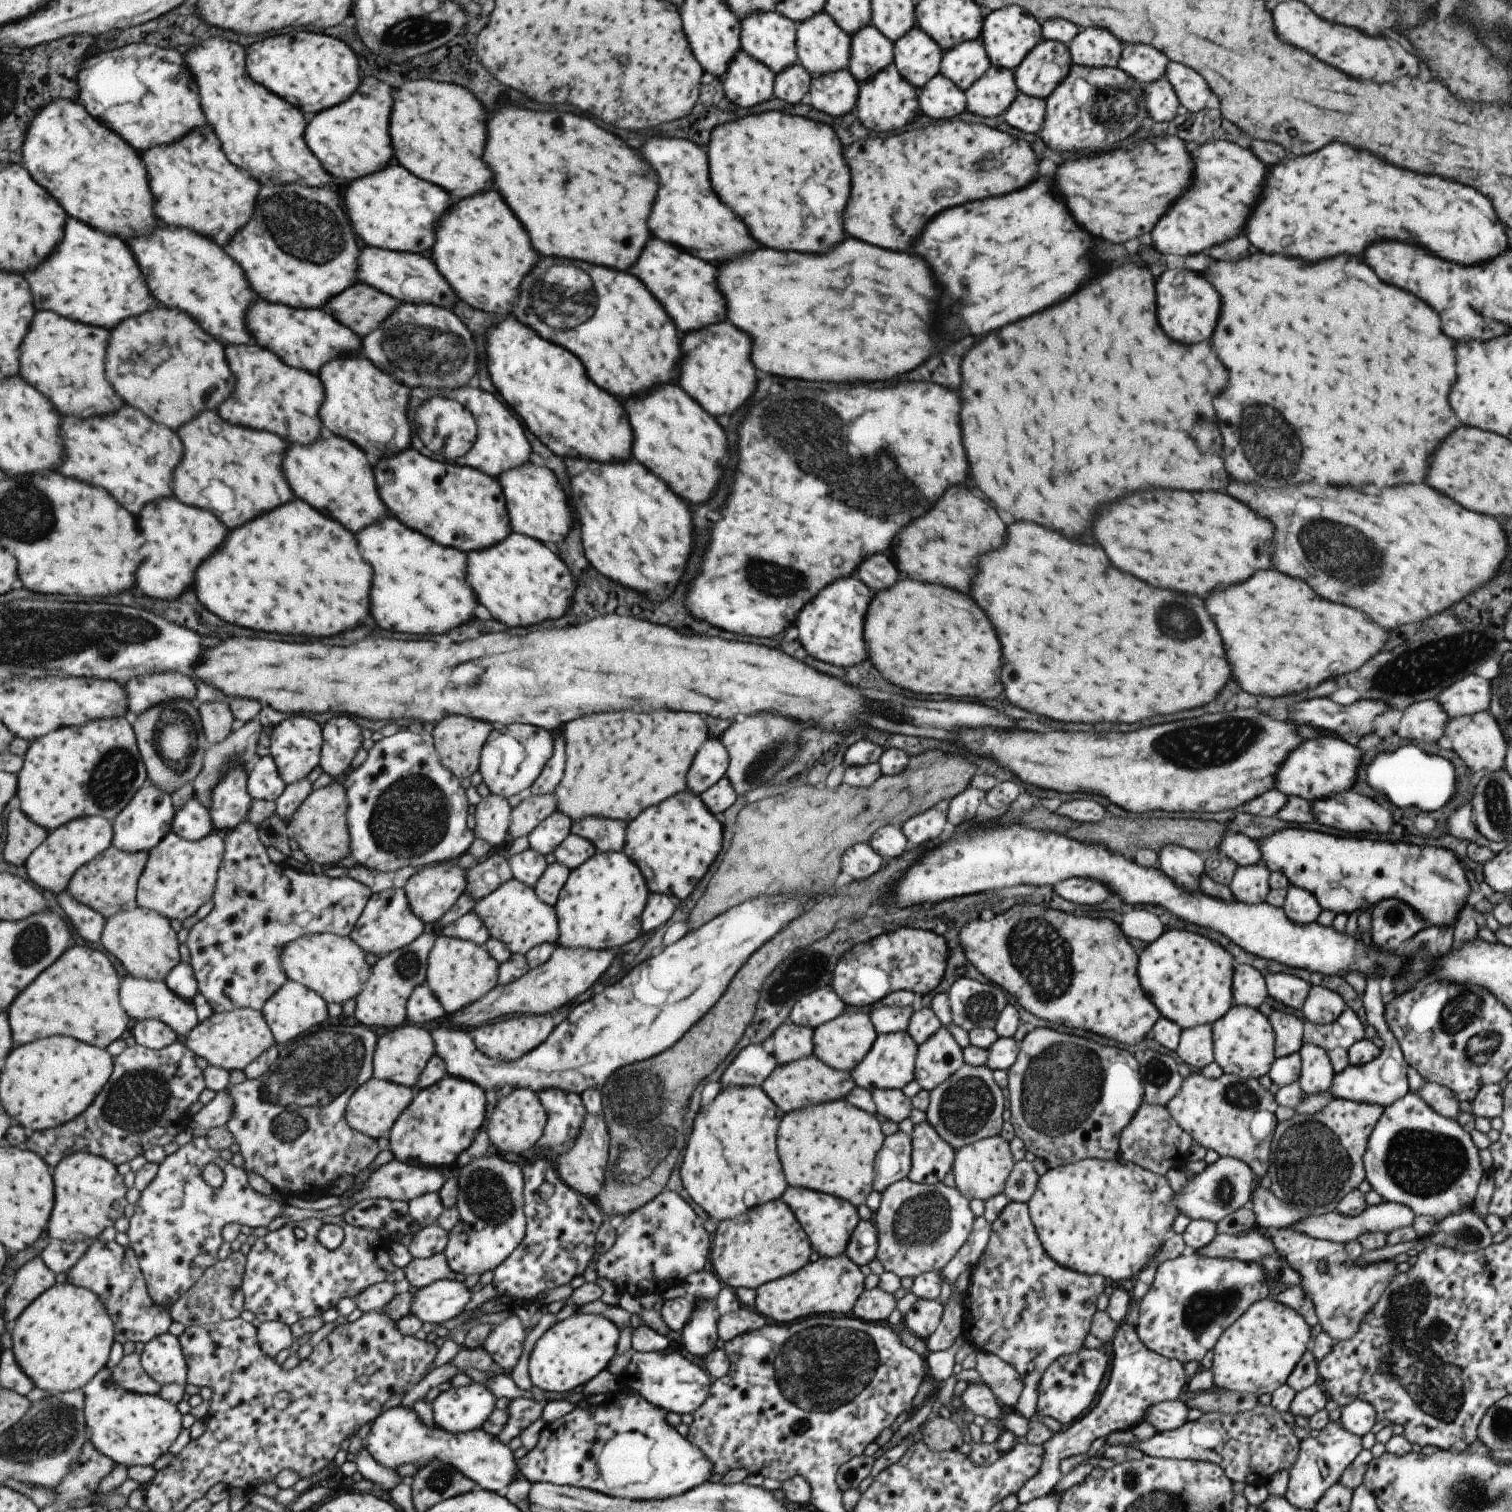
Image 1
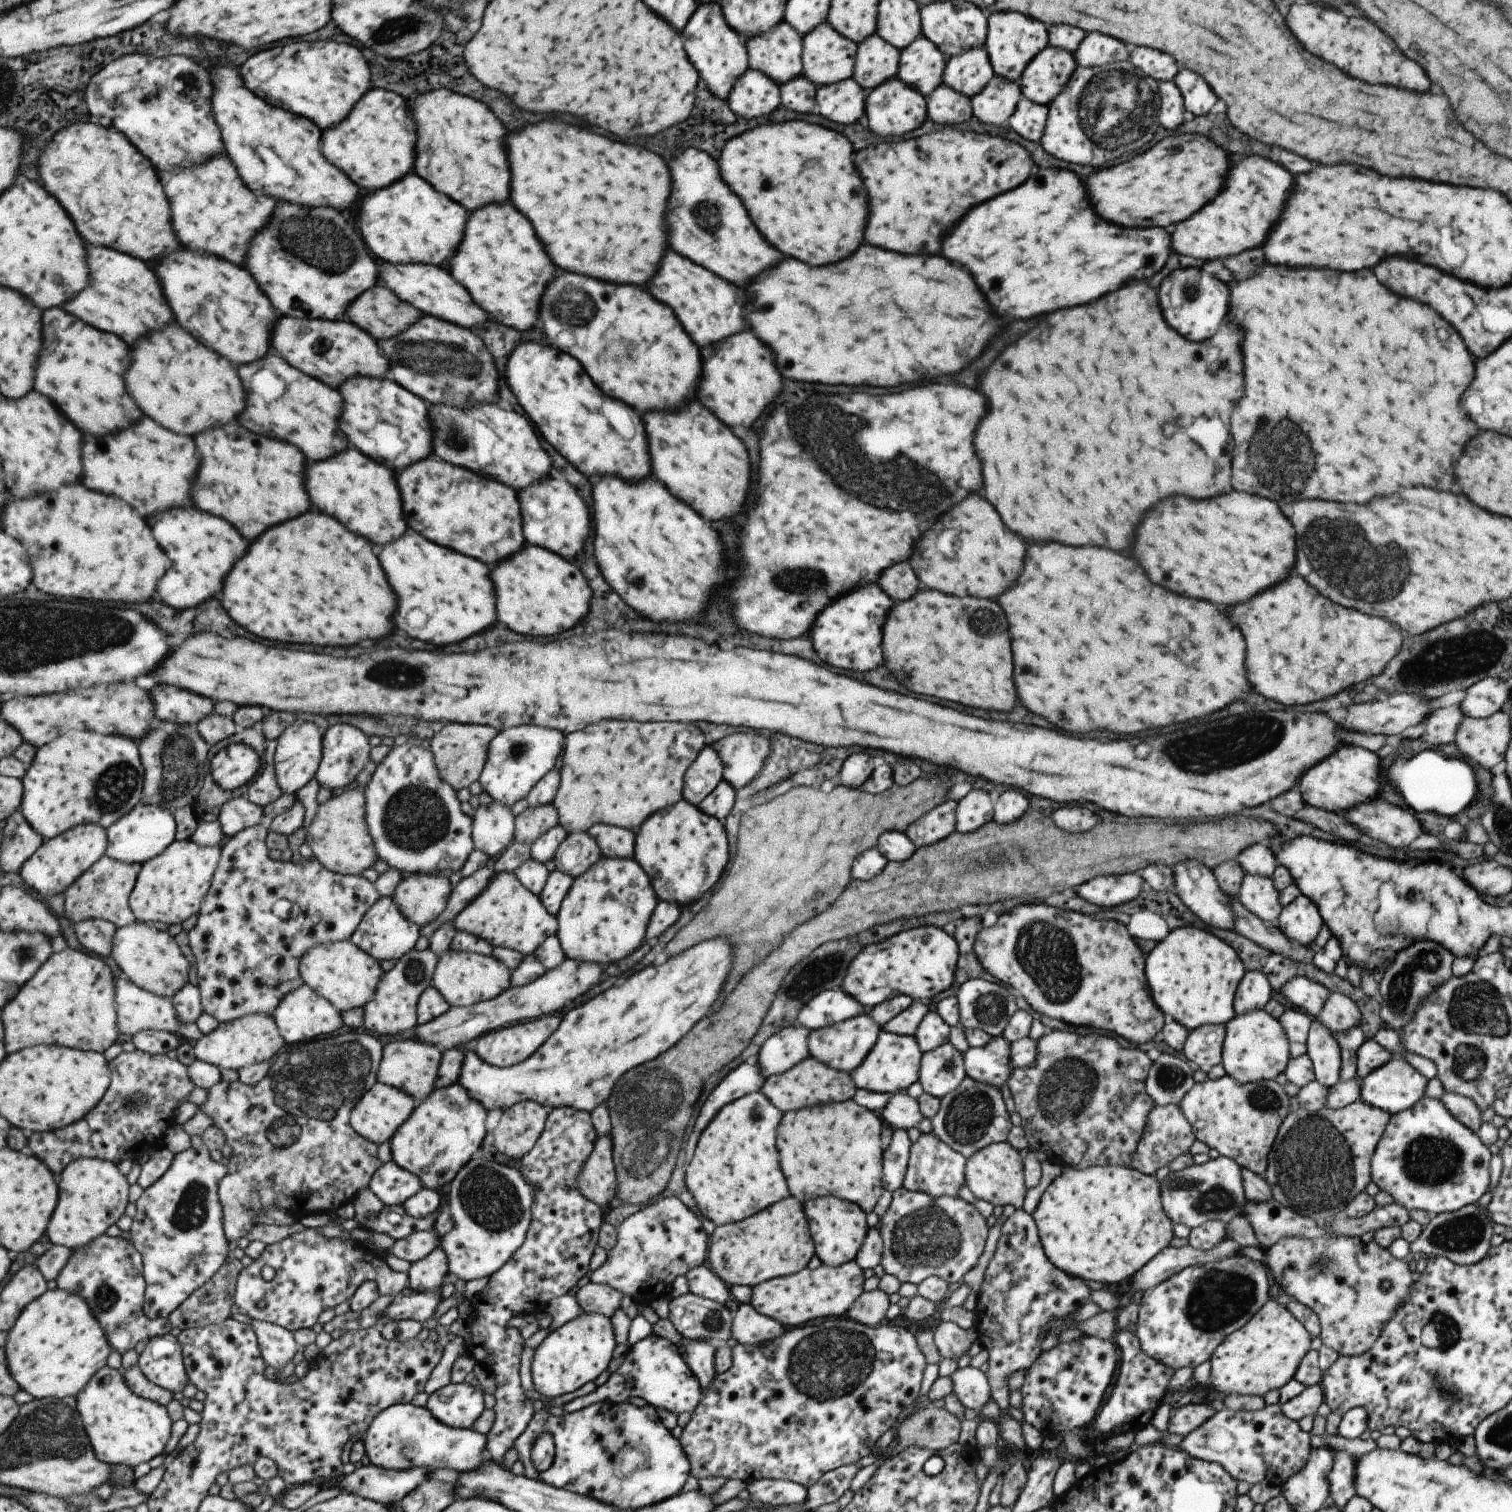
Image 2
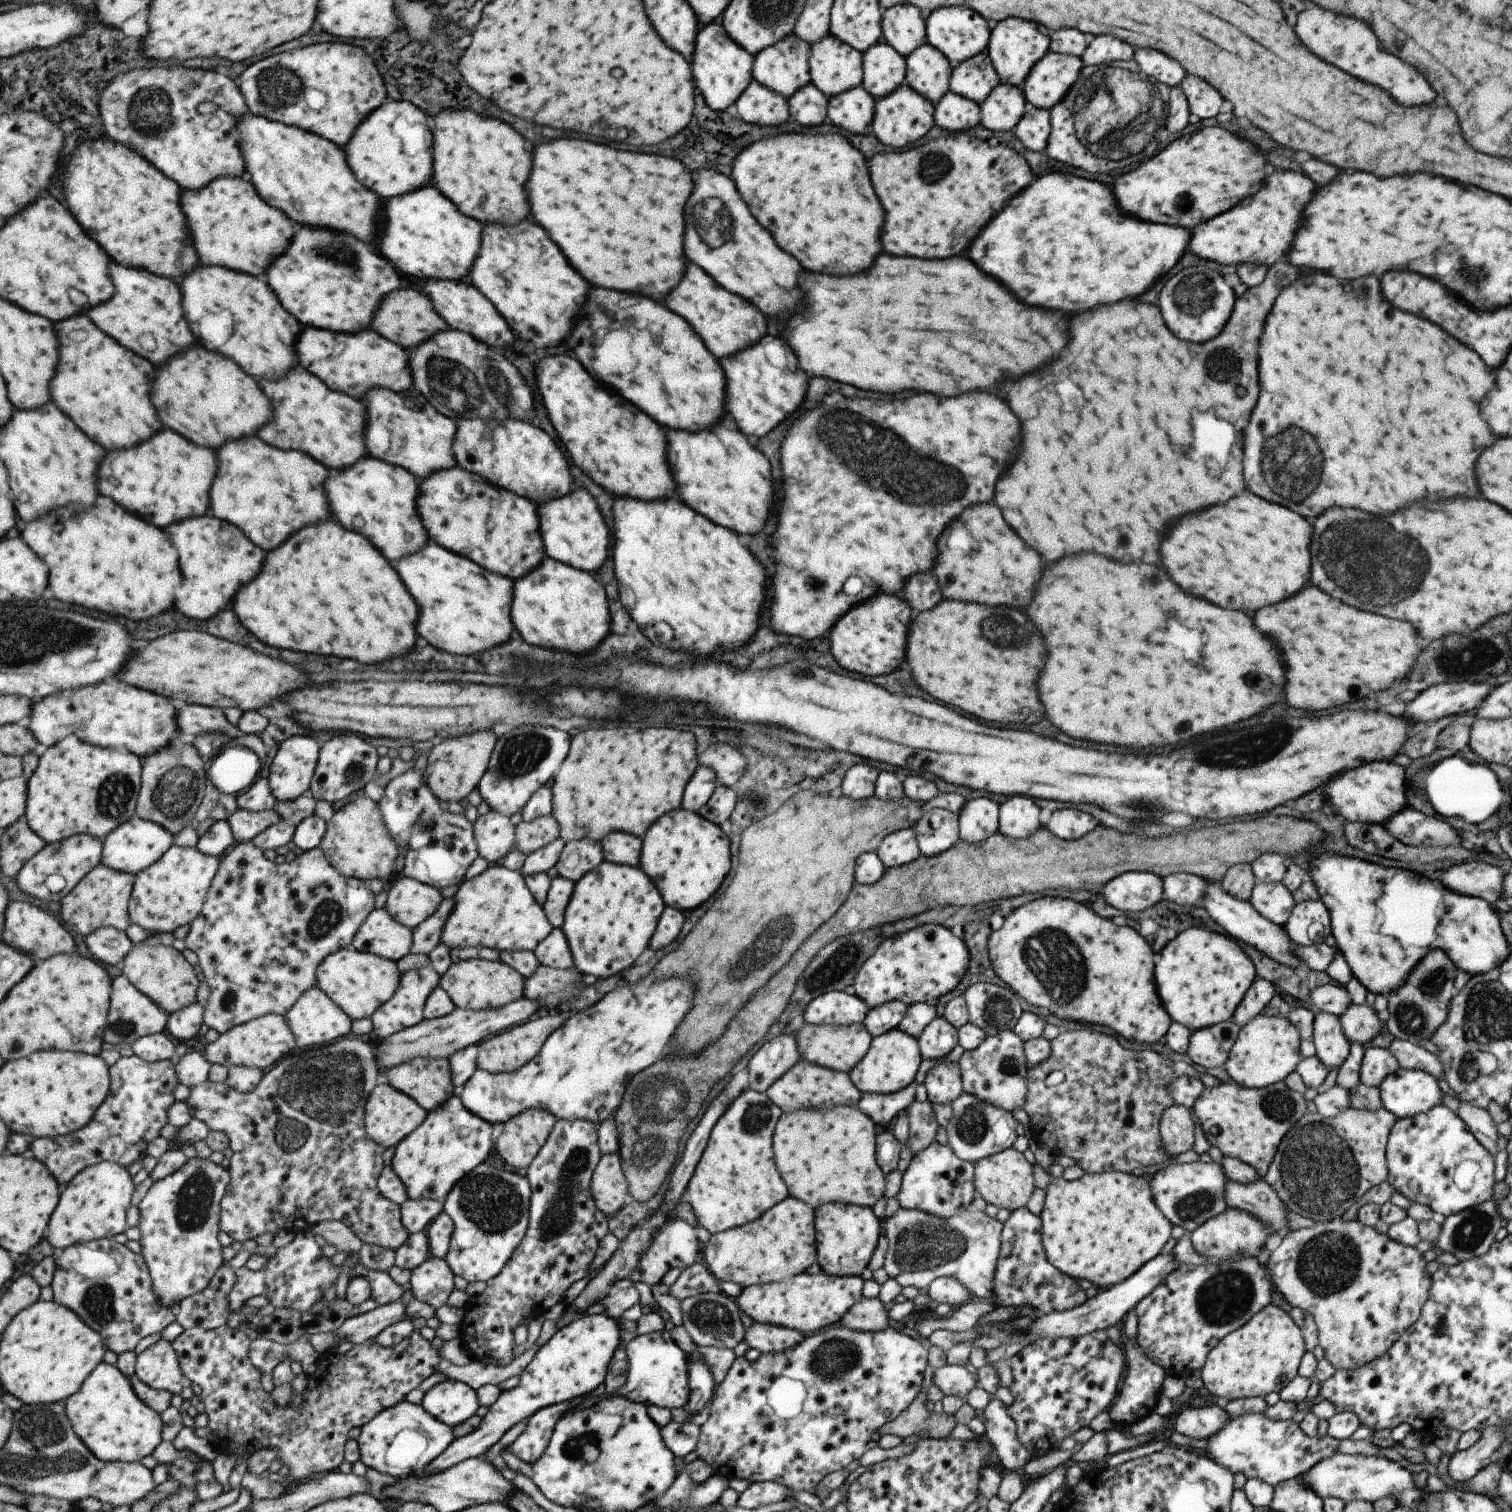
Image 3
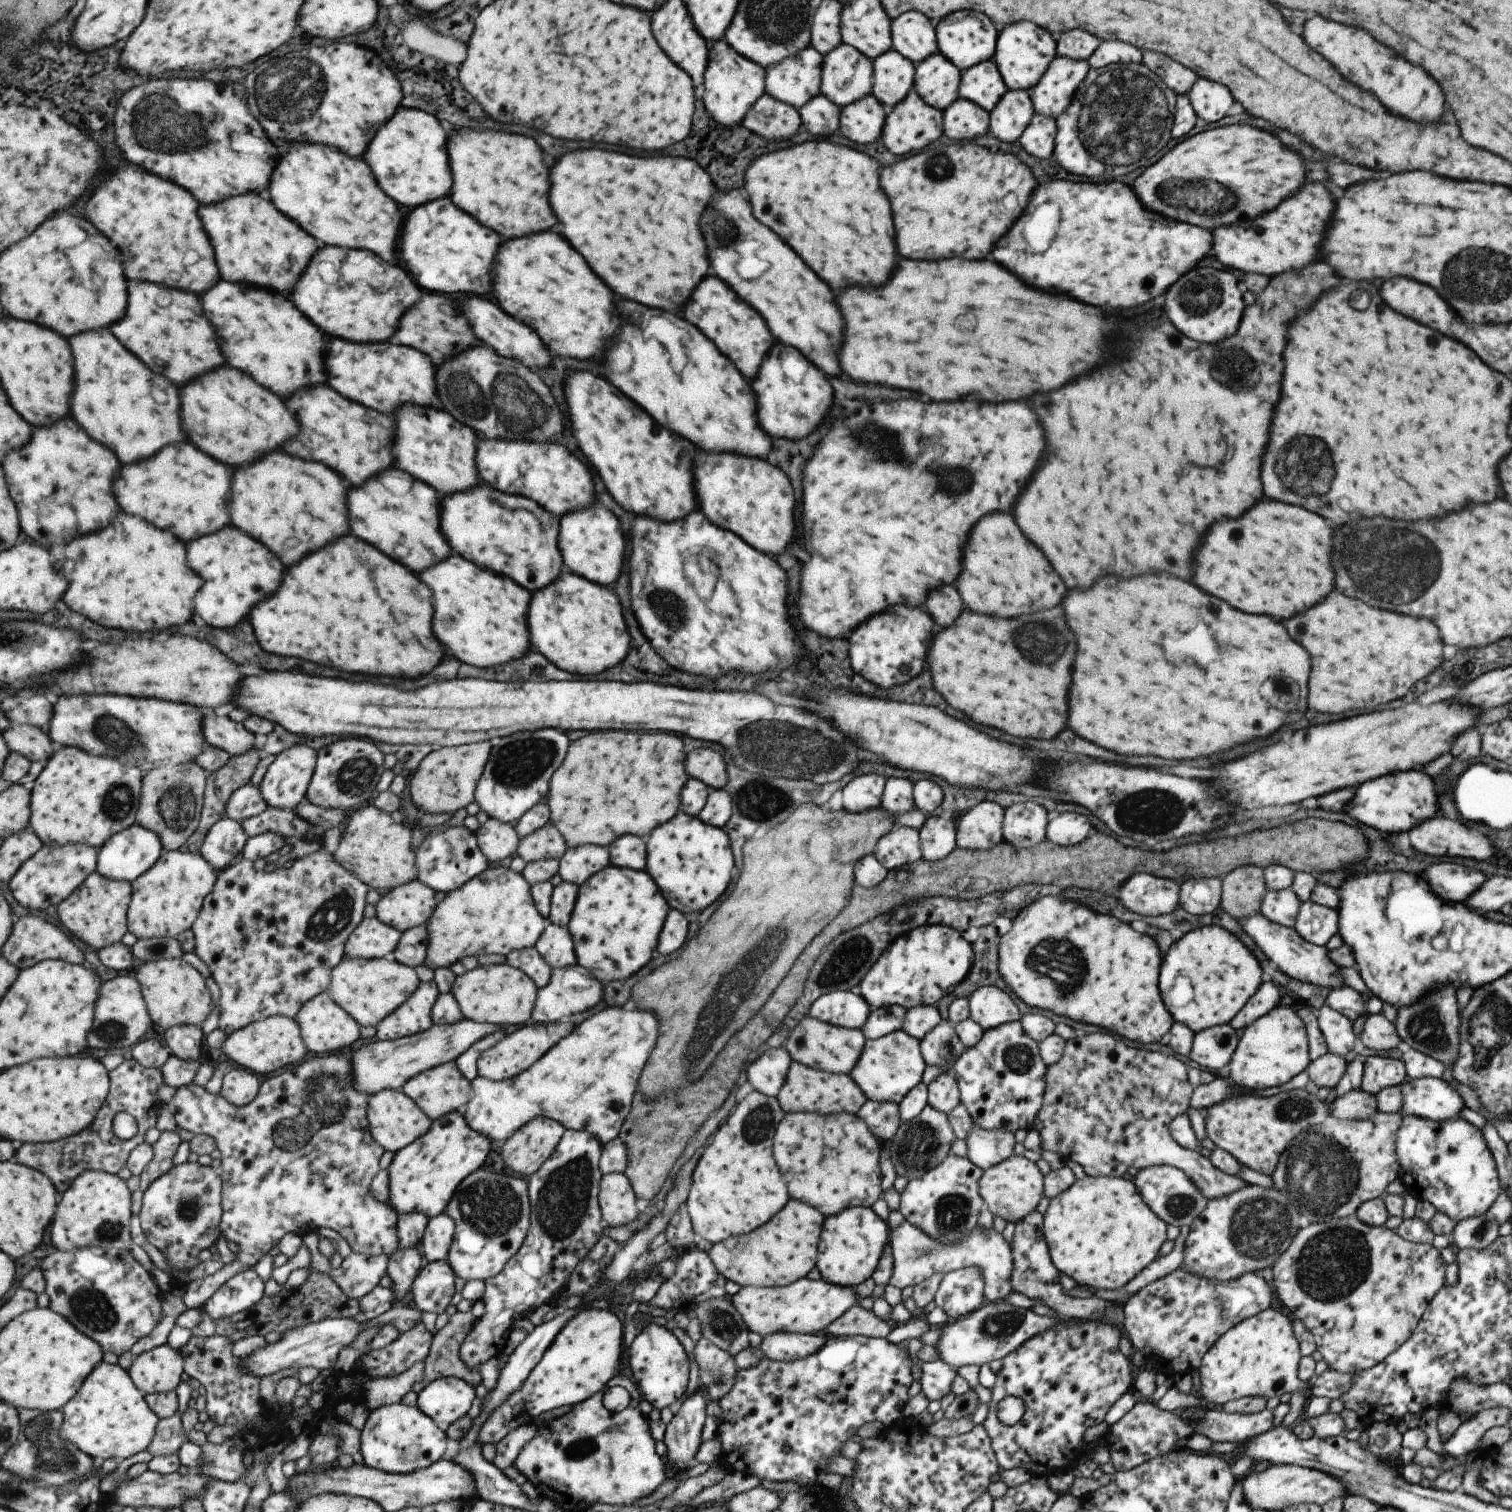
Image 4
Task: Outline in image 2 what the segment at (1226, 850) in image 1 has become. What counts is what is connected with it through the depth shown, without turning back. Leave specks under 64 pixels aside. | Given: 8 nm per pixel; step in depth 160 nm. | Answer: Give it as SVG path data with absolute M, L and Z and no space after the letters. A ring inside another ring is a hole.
M1265 843L1248 846L1235 859L1245 874L1261 875L1267 878L1270 878L1272 870L1278 865L1275 854Z

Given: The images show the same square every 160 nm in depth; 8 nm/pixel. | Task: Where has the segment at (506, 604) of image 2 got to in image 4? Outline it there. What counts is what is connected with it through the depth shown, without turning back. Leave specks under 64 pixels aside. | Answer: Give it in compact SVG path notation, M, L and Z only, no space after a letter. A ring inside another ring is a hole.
M565 570L553 584L531 596L527 630L531 644L539 654L543 654L557 668L581 676L599 674L617 666L629 650L629 634L615 593Z

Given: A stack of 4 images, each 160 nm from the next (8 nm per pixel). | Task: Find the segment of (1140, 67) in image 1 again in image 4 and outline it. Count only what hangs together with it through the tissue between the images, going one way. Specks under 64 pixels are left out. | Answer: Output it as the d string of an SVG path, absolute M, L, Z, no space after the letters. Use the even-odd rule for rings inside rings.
M1143 52L1143 64L1149 70L1153 70L1153 74L1157 74L1163 80L1163 84L1173 90L1175 95L1185 95L1195 80L1195 74L1191 70L1183 68L1181 64L1173 62L1163 54Z

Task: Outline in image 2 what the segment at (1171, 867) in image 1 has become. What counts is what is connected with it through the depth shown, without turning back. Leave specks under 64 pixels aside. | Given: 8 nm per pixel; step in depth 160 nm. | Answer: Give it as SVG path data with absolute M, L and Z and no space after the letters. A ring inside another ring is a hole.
M1184 860L1182 863L1177 863L1171 870L1174 874L1173 892L1194 916L1213 930L1217 930L1217 928L1219 930L1233 930L1235 916L1230 898L1219 888L1210 868L1197 861Z

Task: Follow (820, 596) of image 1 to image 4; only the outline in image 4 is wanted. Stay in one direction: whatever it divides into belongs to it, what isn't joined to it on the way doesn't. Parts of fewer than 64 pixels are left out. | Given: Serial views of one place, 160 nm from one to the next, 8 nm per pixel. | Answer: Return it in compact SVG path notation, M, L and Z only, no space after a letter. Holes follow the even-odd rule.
M893 606L885 614L877 614L871 620L859 624L855 632L849 636L849 662L855 674L863 680L873 682L879 688L891 688L897 684L905 684L907 680L915 678L927 656L927 642L929 642L929 622L931 618L907 606Z

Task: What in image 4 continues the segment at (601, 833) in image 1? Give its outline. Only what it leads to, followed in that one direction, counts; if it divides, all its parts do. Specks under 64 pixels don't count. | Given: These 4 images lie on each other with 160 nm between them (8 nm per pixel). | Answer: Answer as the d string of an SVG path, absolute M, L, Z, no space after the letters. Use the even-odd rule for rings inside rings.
M619 836L609 844L609 862L616 867L643 871L646 863L645 840L637 836Z

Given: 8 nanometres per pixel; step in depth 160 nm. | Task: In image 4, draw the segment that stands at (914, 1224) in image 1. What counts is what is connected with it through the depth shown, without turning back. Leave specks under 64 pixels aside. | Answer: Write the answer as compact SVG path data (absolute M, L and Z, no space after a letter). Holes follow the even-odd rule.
M898 1210L889 1212L886 1223L889 1226L888 1243L892 1252L892 1273L889 1285L896 1286L900 1290L905 1287L913 1288L922 1280L929 1278L934 1272L939 1271L945 1274L961 1267L974 1266L982 1274L984 1282L982 1291L985 1302L1003 1301L1013 1291L1010 1283L1011 1249L1001 1234L997 1234L993 1229L983 1234L975 1228L968 1235L963 1235L956 1243L944 1245L905 1221Z

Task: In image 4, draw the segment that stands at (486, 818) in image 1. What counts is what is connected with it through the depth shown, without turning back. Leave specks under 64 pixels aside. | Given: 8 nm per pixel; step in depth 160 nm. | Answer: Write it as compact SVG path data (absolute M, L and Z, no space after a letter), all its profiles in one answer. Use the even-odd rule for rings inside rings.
M488 818L479 825L474 832L481 849L490 865L495 865L505 860L509 854L515 852L518 845L518 836L509 824L503 824L499 819Z

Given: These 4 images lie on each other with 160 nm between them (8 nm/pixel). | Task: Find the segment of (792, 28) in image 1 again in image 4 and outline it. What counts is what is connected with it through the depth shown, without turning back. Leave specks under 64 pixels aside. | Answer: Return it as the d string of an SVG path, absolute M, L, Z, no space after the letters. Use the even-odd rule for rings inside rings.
M805 47L795 56L788 56L781 62L764 69L764 93L786 105L801 108L809 99L820 94L820 70L823 55L813 47Z

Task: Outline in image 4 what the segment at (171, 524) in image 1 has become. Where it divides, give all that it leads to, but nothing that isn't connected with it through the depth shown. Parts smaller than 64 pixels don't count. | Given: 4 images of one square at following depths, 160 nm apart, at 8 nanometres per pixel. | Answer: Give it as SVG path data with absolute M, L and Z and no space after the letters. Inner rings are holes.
M227 526L213 536L195 540L187 546L187 550L189 566L207 580L201 594L197 594L195 612L217 628L237 626L253 610L253 606L275 594L285 578L285 566L279 556L235 526Z

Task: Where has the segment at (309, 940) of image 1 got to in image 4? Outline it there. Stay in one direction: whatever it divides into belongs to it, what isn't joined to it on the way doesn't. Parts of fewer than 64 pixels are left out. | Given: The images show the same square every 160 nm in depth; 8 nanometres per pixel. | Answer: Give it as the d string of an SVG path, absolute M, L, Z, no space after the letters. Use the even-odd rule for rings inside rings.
M344 957L336 969L333 969L332 984L329 993L333 1000L340 1004L349 1014L356 1018L361 1026L377 1028L390 1014L393 1014L401 1005L404 1005L417 992L422 981L417 976L415 968L403 963L387 959L349 959Z

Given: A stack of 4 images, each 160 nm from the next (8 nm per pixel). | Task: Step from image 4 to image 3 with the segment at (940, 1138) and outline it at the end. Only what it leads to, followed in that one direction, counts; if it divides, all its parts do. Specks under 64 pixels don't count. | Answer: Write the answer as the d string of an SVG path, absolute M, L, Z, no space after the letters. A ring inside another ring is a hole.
M911 1101L906 1110L908 1118L908 1138L903 1146L911 1152L912 1158L935 1141L936 1118L929 1101Z

